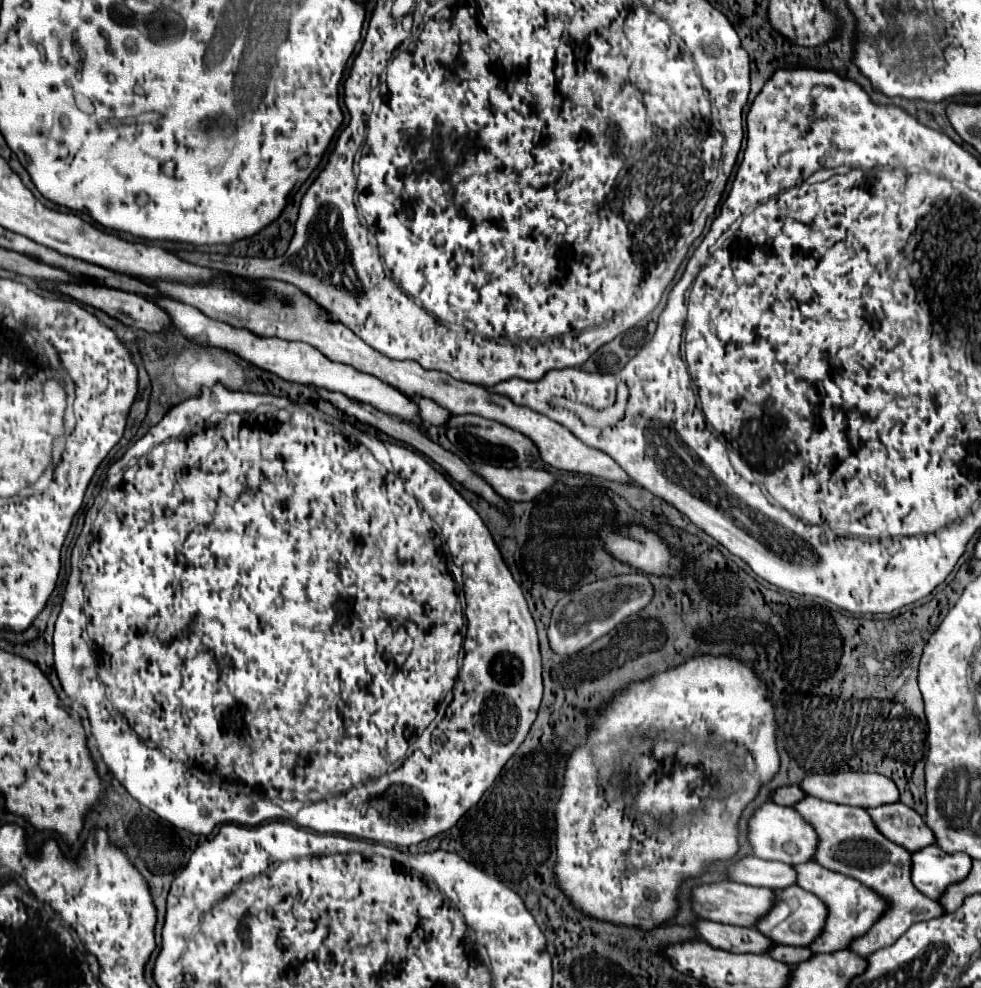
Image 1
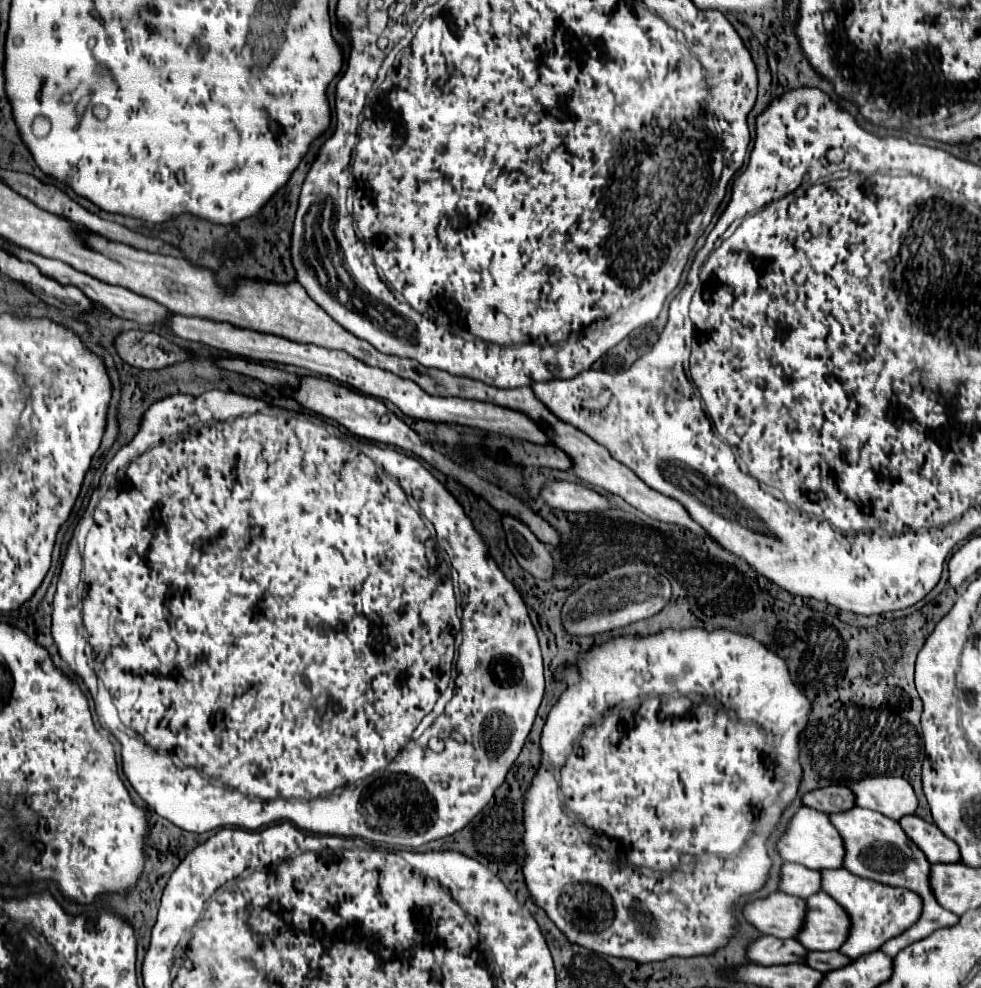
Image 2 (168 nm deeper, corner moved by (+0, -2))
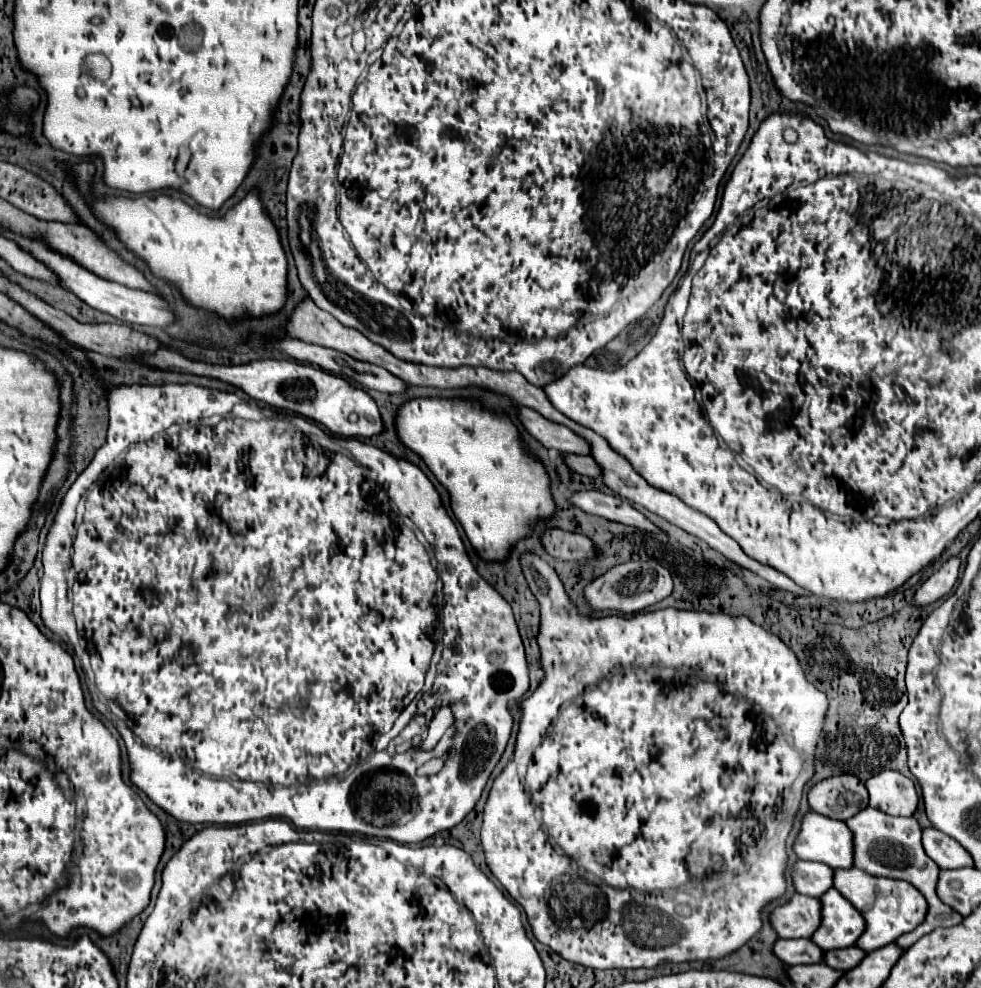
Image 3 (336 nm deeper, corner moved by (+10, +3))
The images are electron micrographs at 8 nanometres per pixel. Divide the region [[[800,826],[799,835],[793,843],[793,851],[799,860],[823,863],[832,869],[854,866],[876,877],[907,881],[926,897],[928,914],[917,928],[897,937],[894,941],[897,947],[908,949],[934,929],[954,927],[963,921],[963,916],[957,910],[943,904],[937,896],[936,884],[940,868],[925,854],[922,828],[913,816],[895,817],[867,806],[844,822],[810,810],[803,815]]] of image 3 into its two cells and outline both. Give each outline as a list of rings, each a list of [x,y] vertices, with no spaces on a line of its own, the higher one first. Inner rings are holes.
[[[867,806],[860,813],[856,813],[856,816],[847,820],[846,824],[853,834],[854,867],[876,877],[907,881],[926,897],[928,914],[917,928],[897,937],[894,941],[897,947],[908,949],[918,939],[927,933],[932,933],[934,929],[954,927],[963,921],[963,916],[957,913],[957,910],[943,904],[937,896],[936,884],[940,876],[940,868],[925,854],[922,844],[922,828],[913,816],[895,817]]]
[[[807,811],[801,819],[793,851],[799,860],[823,863],[832,869],[853,866],[853,834],[846,822]]]

